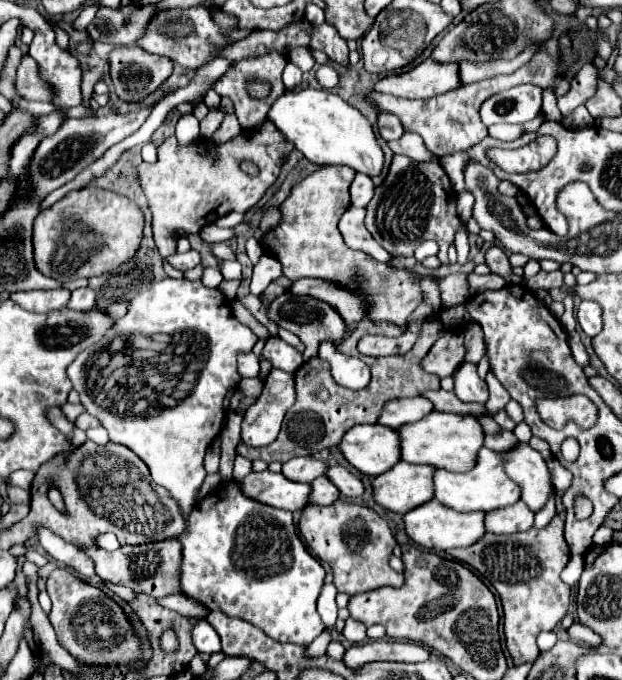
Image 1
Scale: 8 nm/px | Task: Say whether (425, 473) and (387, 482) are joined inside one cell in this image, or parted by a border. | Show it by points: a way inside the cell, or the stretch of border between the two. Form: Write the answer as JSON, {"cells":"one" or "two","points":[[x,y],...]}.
{"cells":"one","points":[[406,474]]}

